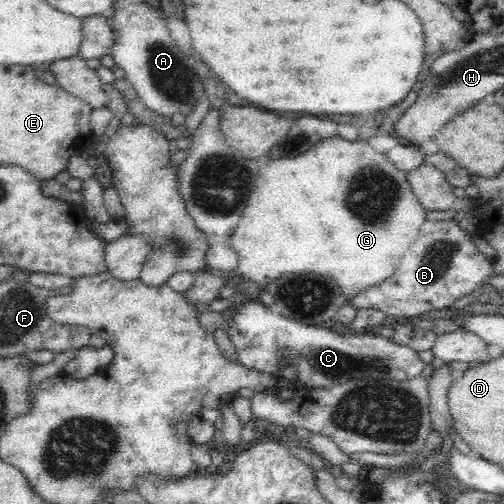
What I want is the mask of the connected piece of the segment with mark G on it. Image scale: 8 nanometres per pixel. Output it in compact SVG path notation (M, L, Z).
M329 138L321 140L310 148L310 152L304 152L296 158L267 158L260 162L260 176L255 179L255 187L250 199L243 210L237 227L231 236L230 246L238 255L238 266L236 272L243 280L250 280L258 283L264 288L269 282L275 281L277 277L288 273L316 273L318 275L332 277L343 293L351 298L362 292L365 288L380 285L391 274L396 272L403 254L410 248L410 245L416 240L421 226L426 221L424 207L416 199L416 196L410 189L410 183L406 179L406 173L399 171L392 162L388 160L385 153L376 152L368 146L368 141L348 141L340 138Z

